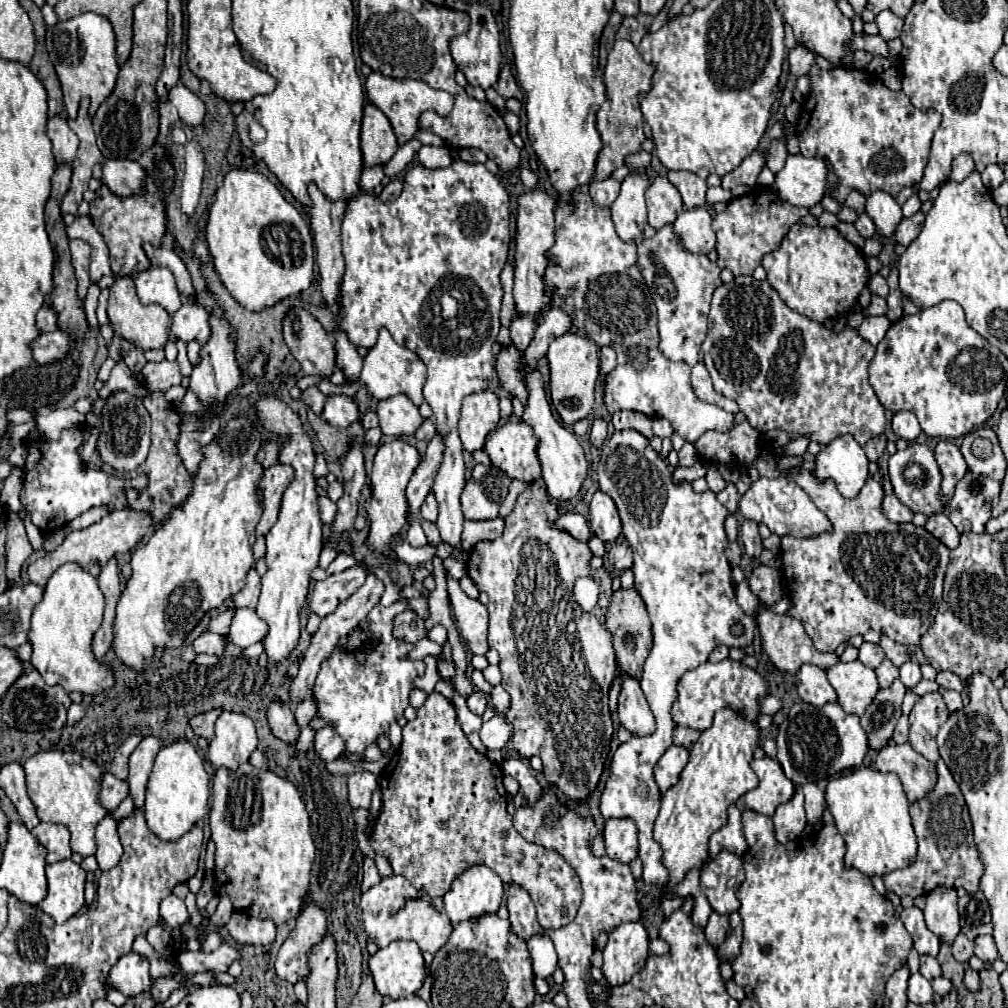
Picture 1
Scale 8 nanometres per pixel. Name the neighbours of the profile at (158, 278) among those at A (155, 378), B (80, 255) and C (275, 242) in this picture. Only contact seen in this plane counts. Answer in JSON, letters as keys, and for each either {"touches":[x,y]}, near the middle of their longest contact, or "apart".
{"A":"apart","B":"apart","C":"apart"}

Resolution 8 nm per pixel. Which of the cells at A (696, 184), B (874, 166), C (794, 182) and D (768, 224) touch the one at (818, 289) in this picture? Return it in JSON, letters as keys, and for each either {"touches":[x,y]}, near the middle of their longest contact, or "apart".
{"A":"apart","B":"apart","C":"apart","D":{"touches":[778,244]}}

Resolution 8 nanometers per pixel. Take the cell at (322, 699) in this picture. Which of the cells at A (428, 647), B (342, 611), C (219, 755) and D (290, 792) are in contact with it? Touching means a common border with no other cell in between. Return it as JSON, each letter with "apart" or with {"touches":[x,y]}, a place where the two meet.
{"A":{"touches":[410,658]},"B":{"touches":[320,668]},"C":"apart","D":"apart"}

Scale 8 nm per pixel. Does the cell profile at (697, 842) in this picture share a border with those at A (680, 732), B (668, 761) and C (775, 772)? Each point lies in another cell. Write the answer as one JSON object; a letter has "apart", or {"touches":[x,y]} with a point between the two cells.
{"A":{"touches":[695,742]},"B":{"touches":[680,774]},"C":{"touches":[756,777]}}

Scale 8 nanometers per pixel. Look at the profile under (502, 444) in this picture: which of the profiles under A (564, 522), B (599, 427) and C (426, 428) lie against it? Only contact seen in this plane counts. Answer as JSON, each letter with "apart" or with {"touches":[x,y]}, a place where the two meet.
{"A":"apart","B":"apart","C":"apart"}

